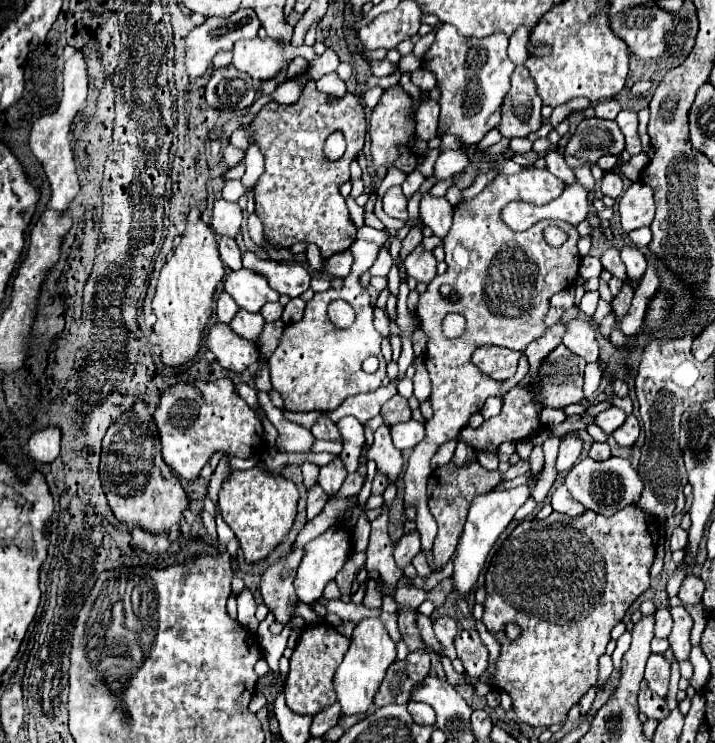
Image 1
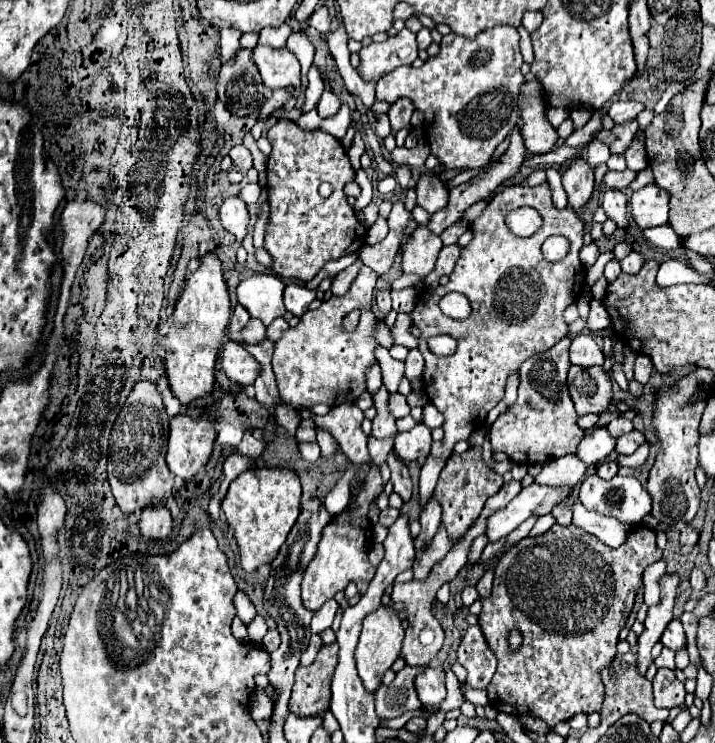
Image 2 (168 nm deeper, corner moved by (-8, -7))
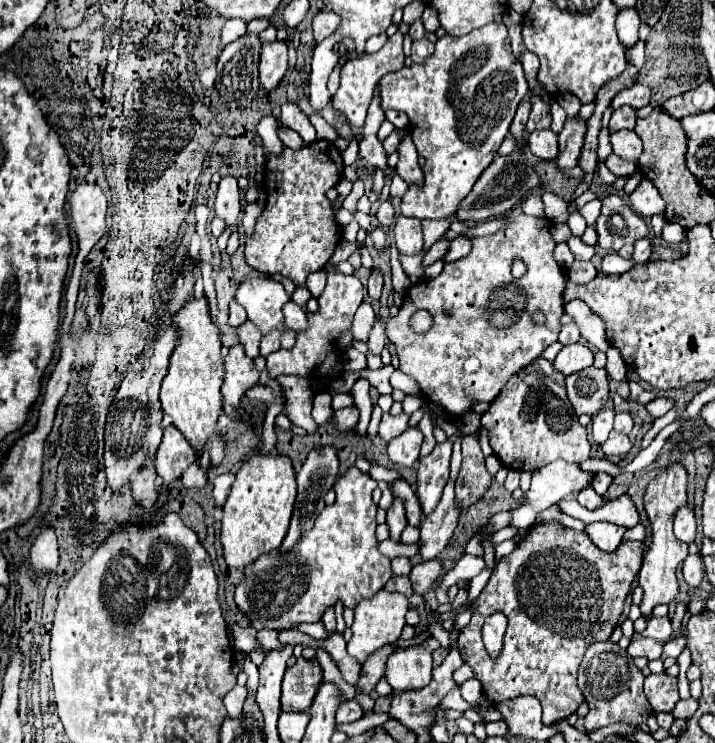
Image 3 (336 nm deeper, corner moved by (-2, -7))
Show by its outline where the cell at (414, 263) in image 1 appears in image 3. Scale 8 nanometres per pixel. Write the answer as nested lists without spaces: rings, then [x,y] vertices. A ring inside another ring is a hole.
[[[401,215],[395,223],[395,245],[397,245],[401,255],[419,255],[419,253],[423,253],[421,221]]]

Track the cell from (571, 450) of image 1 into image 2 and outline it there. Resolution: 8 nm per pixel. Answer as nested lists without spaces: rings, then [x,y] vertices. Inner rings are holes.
[[[597,427],[595,431],[587,433],[585,439],[579,443],[579,459],[585,465],[593,465],[603,461],[615,449],[615,437],[607,431],[607,427]]]

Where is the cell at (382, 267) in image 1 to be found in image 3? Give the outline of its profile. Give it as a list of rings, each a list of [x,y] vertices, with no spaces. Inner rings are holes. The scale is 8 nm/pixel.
[[[383,201],[383,203],[381,203],[381,207],[379,207],[379,211],[377,211],[377,221],[379,221],[379,225],[381,225],[383,229],[389,229],[389,227],[393,225],[393,221],[395,221],[395,211],[393,211],[393,205],[391,205],[389,201]]]

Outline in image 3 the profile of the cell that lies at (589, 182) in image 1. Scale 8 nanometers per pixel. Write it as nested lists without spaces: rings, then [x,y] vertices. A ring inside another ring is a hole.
[[[603,127],[603,129],[601,129],[601,133],[599,133],[599,149],[597,149],[597,157],[599,157],[601,161],[605,161],[609,155],[611,155],[609,131],[607,131],[607,127]]]

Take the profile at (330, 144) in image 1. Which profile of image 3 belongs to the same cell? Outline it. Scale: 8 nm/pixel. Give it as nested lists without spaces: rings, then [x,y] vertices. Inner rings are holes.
[[[314,113],[309,117],[311,124],[315,127],[317,133],[317,139],[325,139],[327,141],[333,142],[338,134],[335,129],[330,126],[319,113]]]

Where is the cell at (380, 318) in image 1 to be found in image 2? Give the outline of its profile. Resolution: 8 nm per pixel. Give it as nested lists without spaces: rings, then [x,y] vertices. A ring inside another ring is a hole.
[[[377,291],[375,295],[375,307],[377,307],[377,315],[379,319],[383,319],[389,311],[391,311],[391,297],[389,297],[389,291]]]

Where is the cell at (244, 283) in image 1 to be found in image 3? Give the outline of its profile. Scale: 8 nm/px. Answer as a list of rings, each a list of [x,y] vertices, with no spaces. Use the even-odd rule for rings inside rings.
[[[253,277],[237,287],[235,301],[243,305],[247,319],[253,321],[261,333],[267,333],[283,323],[281,307],[289,301],[289,295],[279,281]]]

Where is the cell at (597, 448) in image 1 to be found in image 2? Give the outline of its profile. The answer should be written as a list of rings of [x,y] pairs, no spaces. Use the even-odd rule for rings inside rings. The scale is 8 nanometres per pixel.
[[[605,461],[605,463],[601,463],[601,465],[597,467],[597,475],[599,475],[601,479],[613,479],[613,477],[617,475],[617,469],[619,469],[617,463]]]

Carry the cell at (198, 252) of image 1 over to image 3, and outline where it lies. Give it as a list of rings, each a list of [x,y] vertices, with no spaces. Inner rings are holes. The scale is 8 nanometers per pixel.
[[[201,295],[185,303],[173,317],[173,323],[179,329],[179,339],[169,359],[169,371],[161,383],[161,407],[167,415],[171,415],[173,425],[187,437],[191,447],[201,451],[213,465],[217,465],[225,455],[225,443],[221,437],[217,437],[215,429],[223,405],[223,363],[219,329],[211,319],[207,297]]]

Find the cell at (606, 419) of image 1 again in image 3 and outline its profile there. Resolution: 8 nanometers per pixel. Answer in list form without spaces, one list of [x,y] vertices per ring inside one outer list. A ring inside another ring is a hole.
[[[617,413],[615,415],[615,427],[613,431],[617,433],[623,433],[623,435],[629,435],[629,431],[633,429],[633,419],[629,413]]]

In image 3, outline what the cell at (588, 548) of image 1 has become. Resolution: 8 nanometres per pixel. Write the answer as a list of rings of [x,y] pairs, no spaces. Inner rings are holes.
[[[559,523],[531,527],[525,541],[497,561],[489,583],[473,601],[471,623],[457,639],[457,649],[481,681],[485,699],[497,705],[521,695],[533,695],[541,701],[545,725],[573,715],[585,703],[577,687],[579,663],[591,643],[607,641],[613,633],[631,583],[643,565],[643,551],[643,541],[623,541],[617,551],[605,553],[587,535]],[[483,605],[487,605],[485,617],[491,615],[489,611],[501,611],[509,619],[499,659],[490,657],[481,639]]]

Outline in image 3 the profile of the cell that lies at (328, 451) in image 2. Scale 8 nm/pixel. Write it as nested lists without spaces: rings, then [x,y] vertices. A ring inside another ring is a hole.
[[[285,375],[277,379],[283,389],[285,389],[285,397],[287,397],[287,417],[303,427],[309,435],[317,433],[317,423],[311,417],[311,403],[313,403],[313,391],[307,387],[307,379],[301,377],[293,377],[293,375]]]

